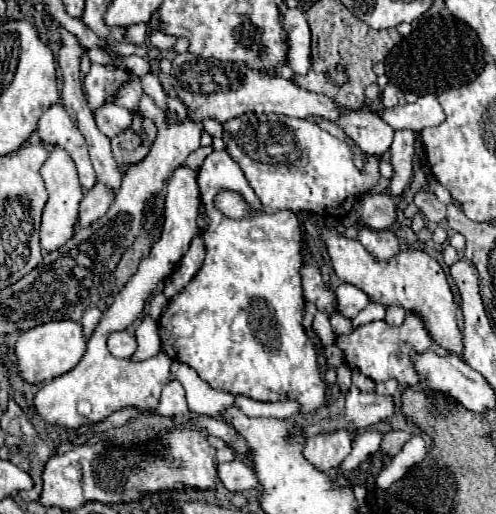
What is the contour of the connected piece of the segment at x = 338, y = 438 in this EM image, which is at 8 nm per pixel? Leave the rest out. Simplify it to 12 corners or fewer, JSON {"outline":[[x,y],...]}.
{"outline":[[350,432],[314,436],[304,458],[320,472],[336,468],[352,450]]}

